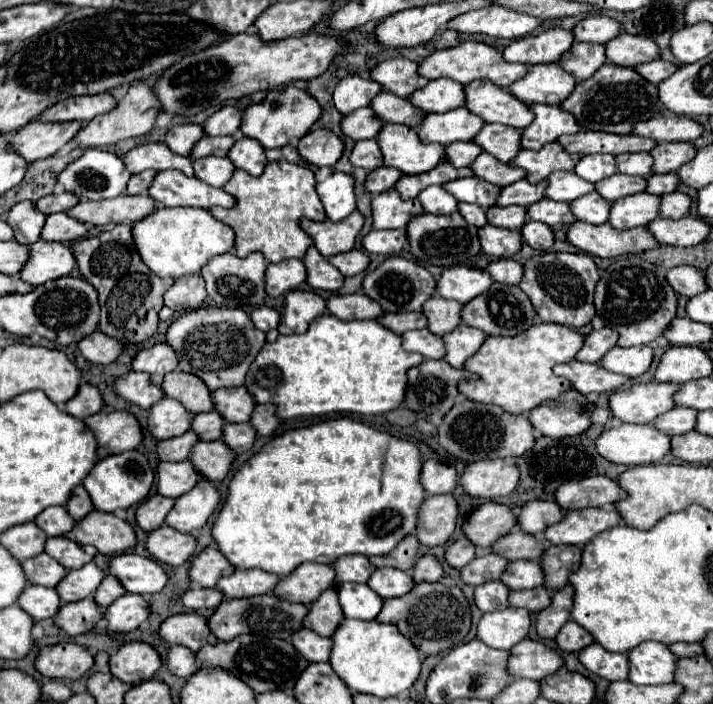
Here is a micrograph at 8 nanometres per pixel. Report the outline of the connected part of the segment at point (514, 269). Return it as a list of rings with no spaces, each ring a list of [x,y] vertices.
[[[495,259],[487,265],[491,279],[503,285],[517,285],[523,275],[523,267],[513,259]]]

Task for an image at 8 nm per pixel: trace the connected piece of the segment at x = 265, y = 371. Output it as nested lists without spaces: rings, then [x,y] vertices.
[[[329,313],[317,317],[301,335],[279,335],[277,341],[265,343],[251,363],[245,387],[255,397],[255,403],[273,403],[279,419],[325,413],[361,413],[379,415],[397,409],[403,403],[407,387],[407,369],[423,361],[419,353],[407,353],[401,347],[401,335],[391,333],[377,321],[341,321]]]

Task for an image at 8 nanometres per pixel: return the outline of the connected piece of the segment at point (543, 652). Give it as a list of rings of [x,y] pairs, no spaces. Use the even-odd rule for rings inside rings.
[[[523,639],[509,651],[507,673],[511,677],[527,677],[539,681],[551,673],[555,673],[563,665],[563,659],[549,647],[539,641]]]

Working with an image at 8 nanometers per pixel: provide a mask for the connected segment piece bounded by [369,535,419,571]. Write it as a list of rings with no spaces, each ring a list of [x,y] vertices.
[[[415,535],[405,537],[405,541],[399,541],[399,545],[383,555],[383,557],[369,557],[369,561],[375,567],[395,567],[401,571],[409,571],[417,559],[417,549],[419,549],[419,541]]]

